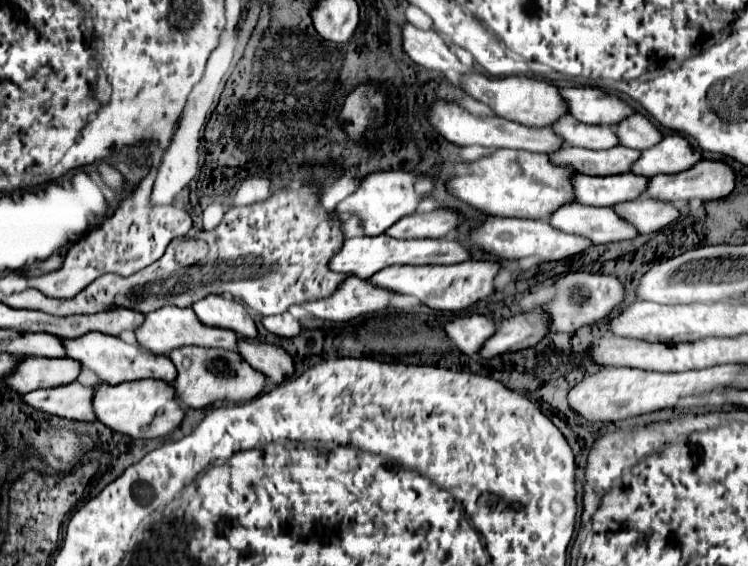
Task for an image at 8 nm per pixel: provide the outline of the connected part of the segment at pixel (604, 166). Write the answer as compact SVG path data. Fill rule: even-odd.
M563 145L549 153L549 161L557 167L573 167L583 175L617 175L629 171L629 163L637 159L639 151L627 147L611 147L603 151L589 151Z

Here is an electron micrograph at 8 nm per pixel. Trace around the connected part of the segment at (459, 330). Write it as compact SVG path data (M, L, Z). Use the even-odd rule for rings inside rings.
M483 315L457 317L445 325L447 337L463 355L475 355L481 343L485 343L485 339L489 339L493 331L495 331L493 321Z

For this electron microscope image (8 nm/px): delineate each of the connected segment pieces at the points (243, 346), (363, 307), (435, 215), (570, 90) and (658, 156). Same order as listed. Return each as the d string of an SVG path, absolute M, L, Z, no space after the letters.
M241 335L237 339L237 353L253 369L257 369L265 377L273 379L273 383L281 383L295 369L293 359L281 347L267 345L267 343L261 343L261 341L249 341Z
M347 277L335 289L333 295L325 299L305 301L301 303L301 307L315 319L341 323L365 313L375 313L379 309L385 309L389 297L391 297L389 291L381 291L379 287L373 287L363 279Z
M435 209L431 213L411 213L391 225L385 235L395 239L439 239L457 227L453 209Z
M565 87L559 89L559 95L567 113L587 125L613 125L633 113L621 99L595 87Z
M667 135L661 143L641 151L641 157L631 165L631 173L645 177L657 173L677 173L693 167L699 159L701 153L693 149L685 137Z

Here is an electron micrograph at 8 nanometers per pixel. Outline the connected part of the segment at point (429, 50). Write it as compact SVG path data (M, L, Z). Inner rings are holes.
M411 23L403 25L401 31L405 53L421 67L435 69L447 75L461 75L469 71L457 59L457 55L449 49L449 45L441 39L435 29L417 29Z

